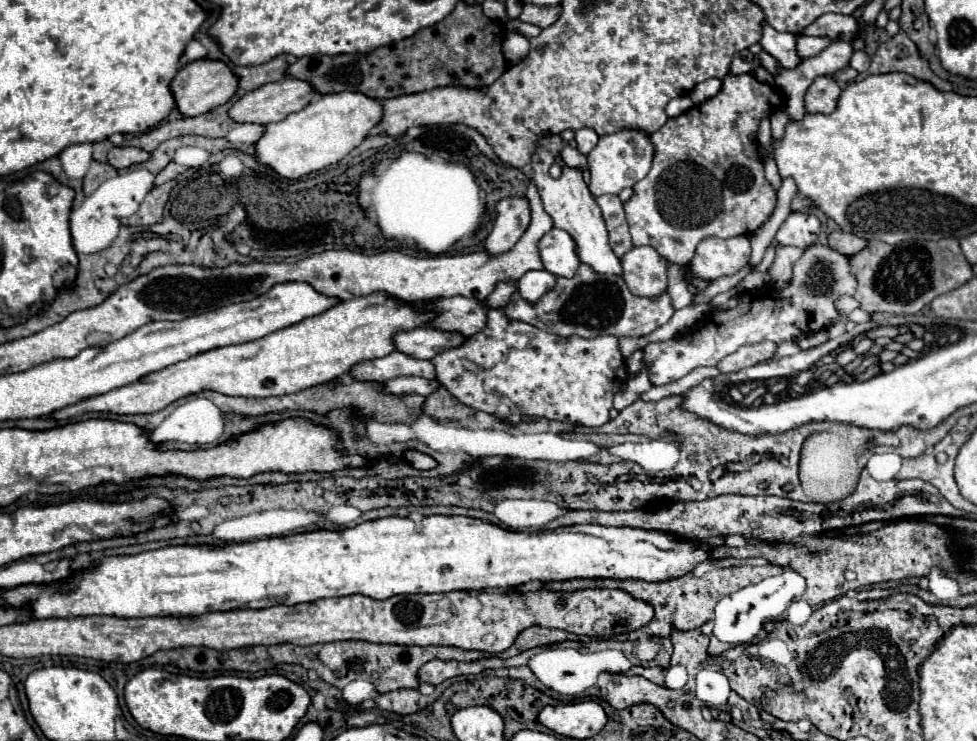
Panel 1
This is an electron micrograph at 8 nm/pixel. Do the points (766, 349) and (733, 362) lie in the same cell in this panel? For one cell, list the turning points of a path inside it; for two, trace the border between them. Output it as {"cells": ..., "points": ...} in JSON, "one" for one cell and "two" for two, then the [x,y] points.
{"cells":"one","points":[[748,350]]}

